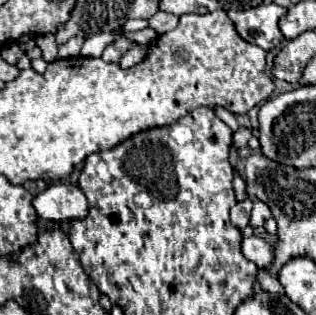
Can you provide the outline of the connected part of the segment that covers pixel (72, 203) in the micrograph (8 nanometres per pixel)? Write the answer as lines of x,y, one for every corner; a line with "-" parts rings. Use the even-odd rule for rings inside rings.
53,182
33,198
33,208
43,220
67,222
87,216
87,198
75,184

